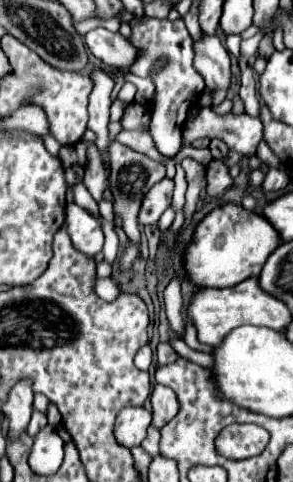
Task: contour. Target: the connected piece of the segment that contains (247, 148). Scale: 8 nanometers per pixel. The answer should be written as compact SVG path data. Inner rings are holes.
M209 107L201 109L199 115L185 123L183 127L183 147L191 145L195 139L219 137L227 143L231 151L239 155L253 155L257 143L263 139L263 123L259 117L249 117L245 113L217 115Z

